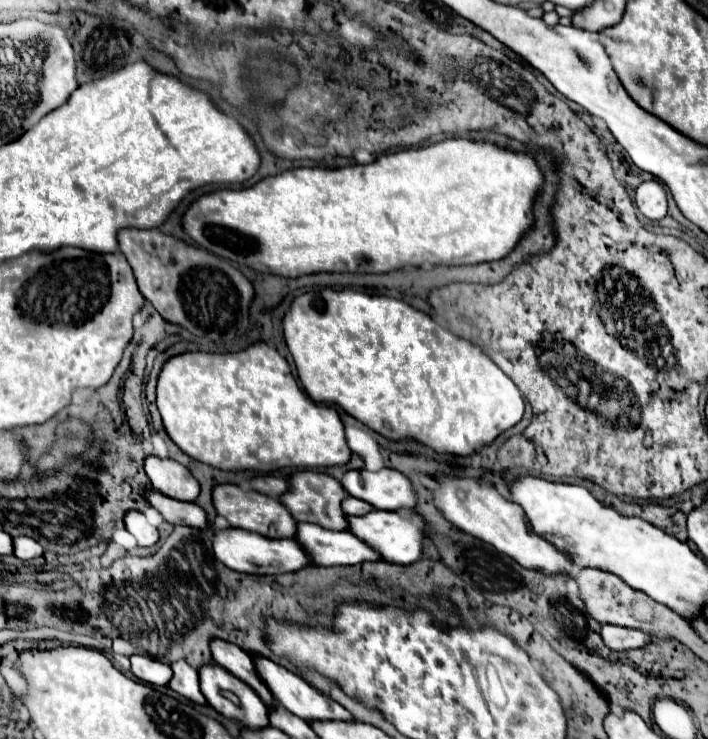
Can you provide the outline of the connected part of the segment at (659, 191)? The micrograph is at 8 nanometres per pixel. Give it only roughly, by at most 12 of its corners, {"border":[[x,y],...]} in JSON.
{"border":[[660,181],[638,185],[634,203],[652,221],[668,213]]}

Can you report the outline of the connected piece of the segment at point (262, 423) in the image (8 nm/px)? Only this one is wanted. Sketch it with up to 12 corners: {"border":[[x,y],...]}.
{"border":[[266,343],[158,377],[170,439],[222,471],[346,465],[334,407]]}

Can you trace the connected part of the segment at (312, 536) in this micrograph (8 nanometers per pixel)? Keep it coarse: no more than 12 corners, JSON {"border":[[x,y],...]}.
{"border":[[298,523],[316,565],[358,565],[382,555],[356,535]]}

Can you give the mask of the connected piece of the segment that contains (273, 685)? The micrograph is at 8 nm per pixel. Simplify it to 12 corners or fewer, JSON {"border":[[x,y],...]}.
{"border":[[254,657],[260,679],[296,717],[354,721],[292,671]]}

